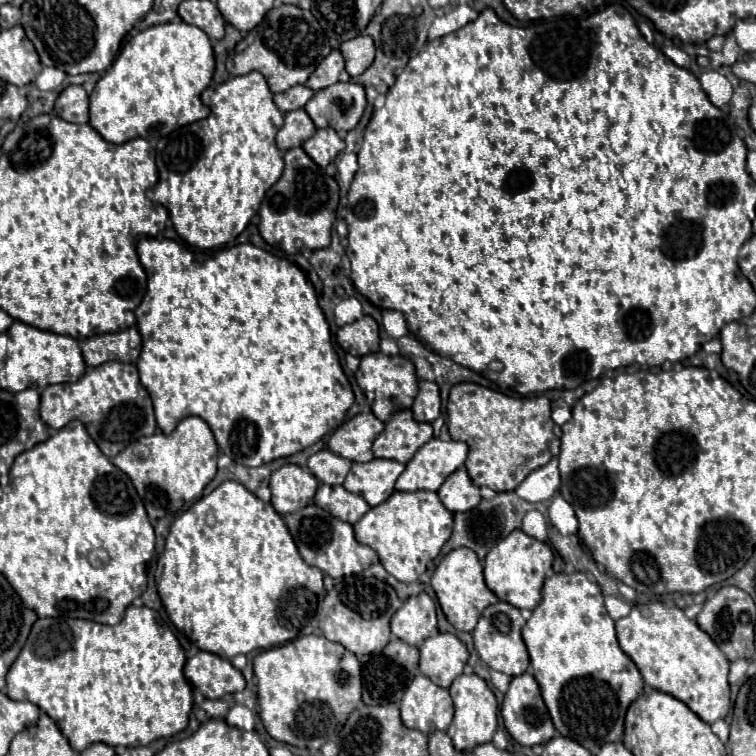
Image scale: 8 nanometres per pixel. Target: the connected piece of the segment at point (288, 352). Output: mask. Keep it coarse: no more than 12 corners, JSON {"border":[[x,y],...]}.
{"border":[[138,241],[158,427],[246,467],[352,387],[300,267]]}

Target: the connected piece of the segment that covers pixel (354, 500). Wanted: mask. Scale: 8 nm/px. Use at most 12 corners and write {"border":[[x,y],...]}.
{"border":[[320,485],[314,503],[346,523],[370,509],[342,485]]}

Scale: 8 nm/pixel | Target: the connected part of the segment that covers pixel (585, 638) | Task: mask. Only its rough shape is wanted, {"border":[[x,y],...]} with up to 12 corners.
{"border":[[554,573],[522,627],[560,735],[620,741],[644,681],[598,583]]}

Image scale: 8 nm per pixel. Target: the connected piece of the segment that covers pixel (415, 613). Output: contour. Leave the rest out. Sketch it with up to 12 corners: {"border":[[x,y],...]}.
{"border":[[428,593],[404,601],[392,615],[392,633],[420,647],[436,629]]}

